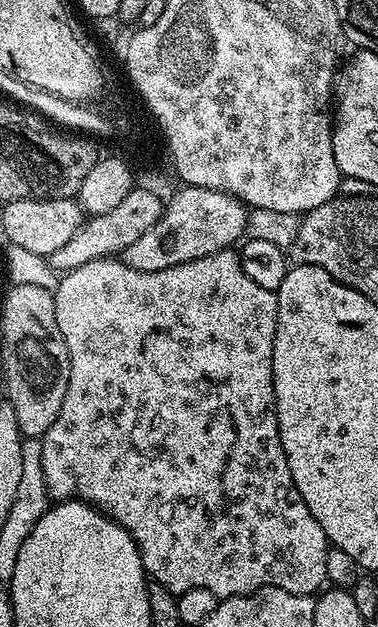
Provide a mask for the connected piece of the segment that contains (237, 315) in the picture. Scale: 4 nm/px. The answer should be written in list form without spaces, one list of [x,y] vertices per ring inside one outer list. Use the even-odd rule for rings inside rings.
[[[234,250],[208,254],[204,258],[155,272],[132,270],[118,258],[93,260],[65,273],[53,293],[56,326],[60,326],[60,334],[64,334],[64,342],[68,346],[70,377],[68,390],[64,390],[60,414],[56,414],[56,422],[52,422],[52,426],[48,426],[46,433],[40,437],[43,478],[49,499],[54,502],[84,500],[111,516],[121,528],[128,530],[138,544],[138,553],[142,555],[142,567],[147,577],[175,594],[203,588],[212,590],[212,594],[220,598],[229,598],[248,596],[267,587],[288,590],[301,596],[314,596],[327,583],[328,541],[320,522],[312,518],[312,510],[308,510],[304,498],[300,498],[292,482],[292,470],[288,470],[288,458],[278,433],[272,374],[272,350],[278,325],[278,293],[264,290],[264,286],[252,282],[252,278],[244,274],[244,266],[240,266],[238,252]]]

